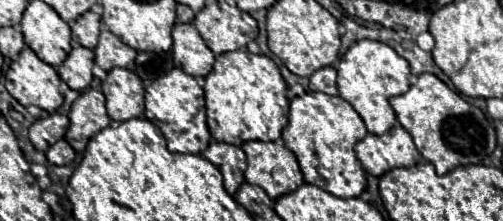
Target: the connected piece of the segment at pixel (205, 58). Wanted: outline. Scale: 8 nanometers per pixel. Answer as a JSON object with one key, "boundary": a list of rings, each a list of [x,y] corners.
{"boundary":[[[176,23],[172,29],[174,65],[194,77],[206,77],[214,65],[214,53],[200,37],[194,23]]]}

